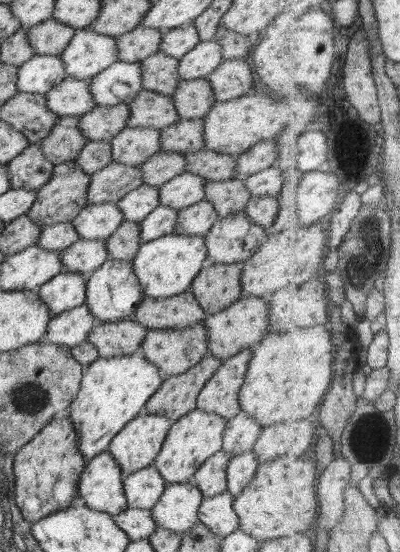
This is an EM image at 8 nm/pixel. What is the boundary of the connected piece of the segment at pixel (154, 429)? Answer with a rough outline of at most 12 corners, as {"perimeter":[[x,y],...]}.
{"perimeter":[[144,410],[108,449],[121,479],[154,464],[171,425]]}

